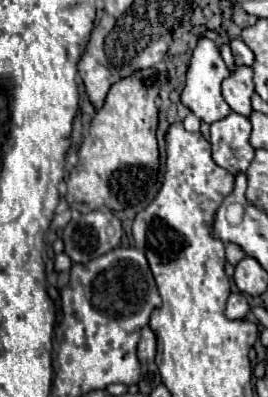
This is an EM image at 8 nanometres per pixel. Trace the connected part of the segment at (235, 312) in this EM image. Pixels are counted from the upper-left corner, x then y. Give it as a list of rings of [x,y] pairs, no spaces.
[[[231,293],[229,301],[227,301],[225,315],[229,319],[245,319],[247,313],[249,313],[249,303],[247,303],[245,295],[243,293]]]

